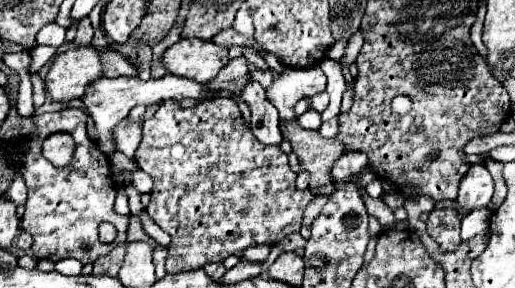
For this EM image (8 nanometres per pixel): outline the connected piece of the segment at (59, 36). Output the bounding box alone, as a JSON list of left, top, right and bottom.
[37,23,65,47]

